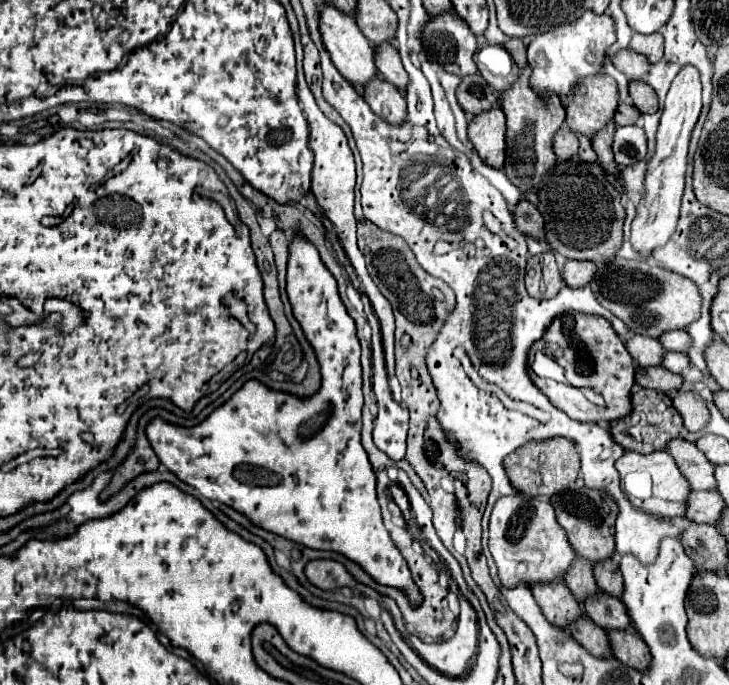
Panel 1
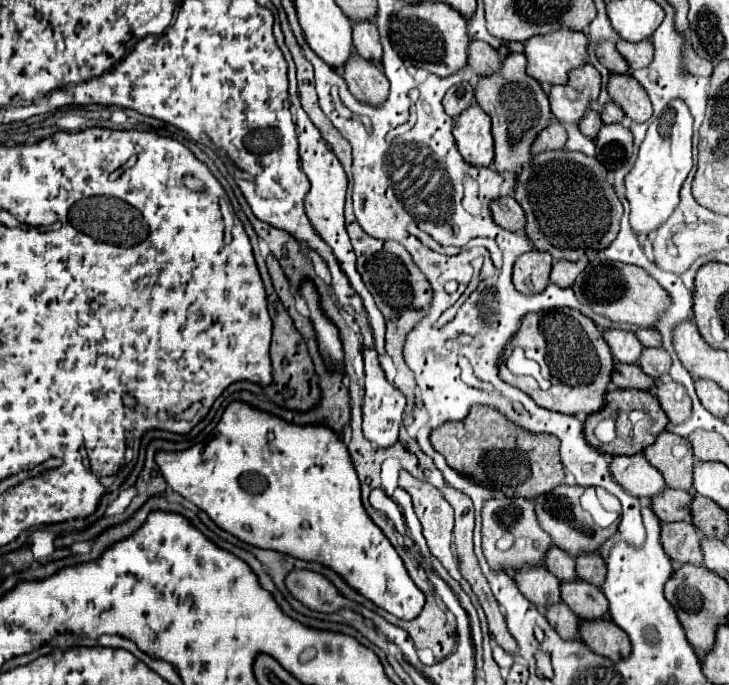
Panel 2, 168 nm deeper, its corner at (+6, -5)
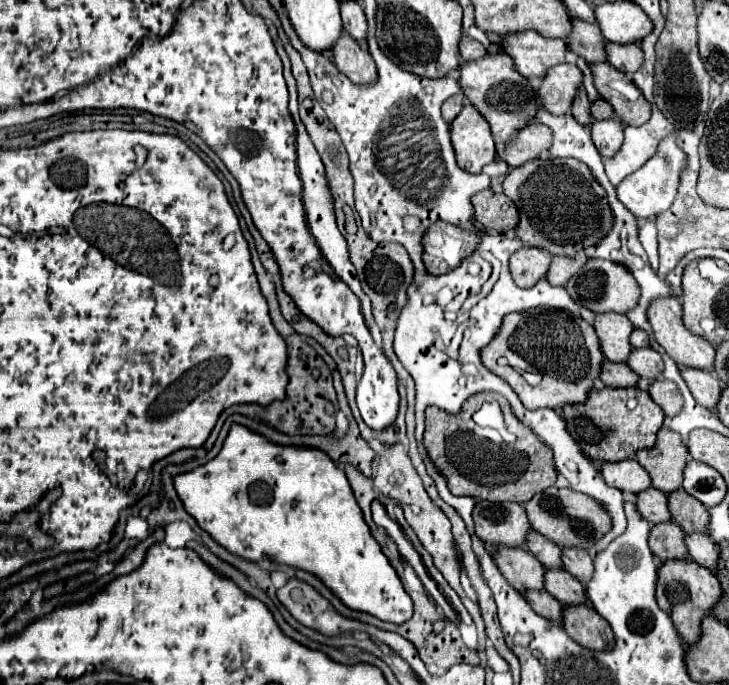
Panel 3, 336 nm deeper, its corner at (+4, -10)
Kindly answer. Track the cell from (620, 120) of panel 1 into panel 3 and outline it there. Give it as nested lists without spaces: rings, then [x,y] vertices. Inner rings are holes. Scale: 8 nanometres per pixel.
[[[598,99],[596,103],[592,103],[592,117],[594,117],[596,121],[602,121],[602,119],[610,119],[610,117],[614,117],[612,105],[608,105],[604,99]]]

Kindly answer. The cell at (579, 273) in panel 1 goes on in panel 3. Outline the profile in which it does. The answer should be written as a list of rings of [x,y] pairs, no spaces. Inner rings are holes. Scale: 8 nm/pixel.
[[[578,253],[576,257],[554,257],[552,265],[546,273],[546,279],[550,285],[566,285],[568,279],[588,261],[584,253]]]

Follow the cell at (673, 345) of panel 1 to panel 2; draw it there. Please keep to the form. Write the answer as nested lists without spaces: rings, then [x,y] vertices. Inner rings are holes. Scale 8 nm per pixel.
[[[640,328],[636,330],[636,338],[642,342],[642,346],[646,348],[658,348],[660,346],[660,338],[658,338],[658,332],[652,330],[652,328]]]

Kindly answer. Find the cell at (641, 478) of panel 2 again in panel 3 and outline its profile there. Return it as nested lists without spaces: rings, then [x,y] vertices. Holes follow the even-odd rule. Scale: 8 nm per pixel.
[[[626,459],[618,463],[602,463],[600,467],[604,481],[610,487],[616,487],[620,491],[632,491],[640,493],[646,491],[652,485],[652,479],[644,467],[636,463],[636,459]]]

